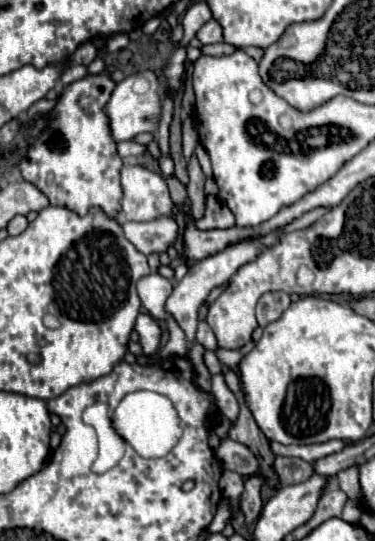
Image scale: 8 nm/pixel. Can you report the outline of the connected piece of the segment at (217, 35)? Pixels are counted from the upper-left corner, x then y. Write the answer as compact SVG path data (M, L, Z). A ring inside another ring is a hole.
M210 19L206 25L202 25L202 29L196 33L196 37L204 43L204 45L210 45L210 43L220 43L224 37L222 37L222 27L218 21Z

